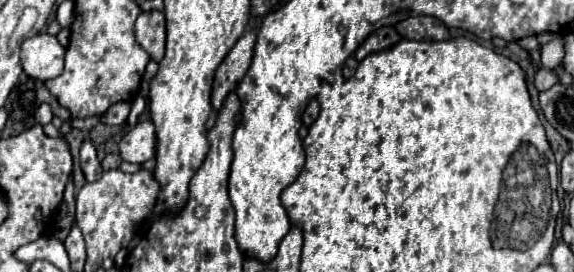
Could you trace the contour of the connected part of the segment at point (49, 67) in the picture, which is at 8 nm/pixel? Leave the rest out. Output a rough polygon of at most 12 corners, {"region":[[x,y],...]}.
{"region":[[39,33],[21,43],[23,71],[31,79],[63,73],[65,47]]}

